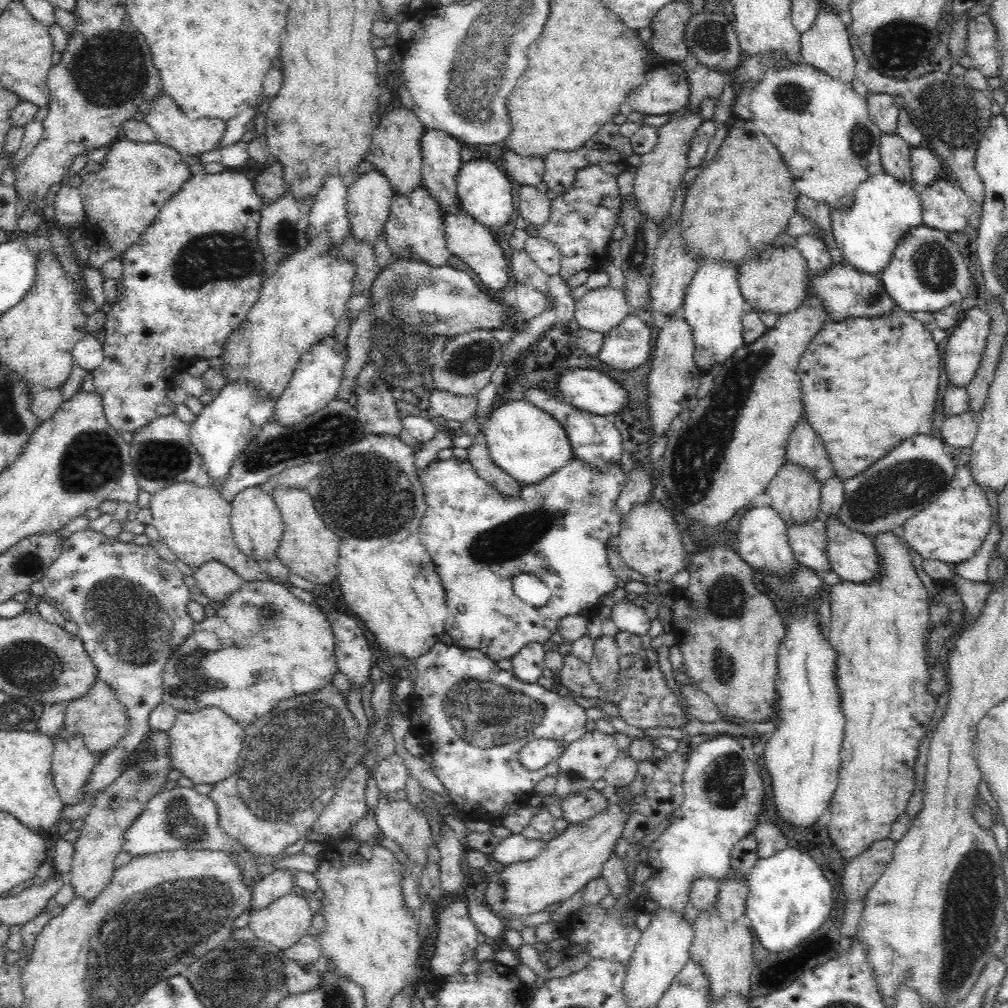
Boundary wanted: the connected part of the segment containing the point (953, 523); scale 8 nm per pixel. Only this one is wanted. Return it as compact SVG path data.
M956 467L948 488L905 522L904 536L911 548L926 560L960 564L970 560L984 542L992 523L991 512L992 506L981 486L973 482L970 468Z

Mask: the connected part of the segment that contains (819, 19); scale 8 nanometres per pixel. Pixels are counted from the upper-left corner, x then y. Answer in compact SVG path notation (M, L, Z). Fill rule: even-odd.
M824 5L817 13L812 28L808 32L801 33L800 48L802 49L803 62L826 72L836 81L852 83L855 79L855 56L848 42L848 37L839 17L838 9L832 5Z

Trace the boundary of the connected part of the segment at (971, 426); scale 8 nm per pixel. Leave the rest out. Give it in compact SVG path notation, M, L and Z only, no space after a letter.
M968 409L959 415L948 415L941 426L941 435L949 449L970 447L976 438L981 413Z

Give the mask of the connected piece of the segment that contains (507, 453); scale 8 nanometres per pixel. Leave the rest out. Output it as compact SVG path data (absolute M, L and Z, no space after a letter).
M522 400L504 404L492 412L483 430L482 441L487 445L492 463L521 486L545 480L573 459L571 444L563 425L542 409Z

